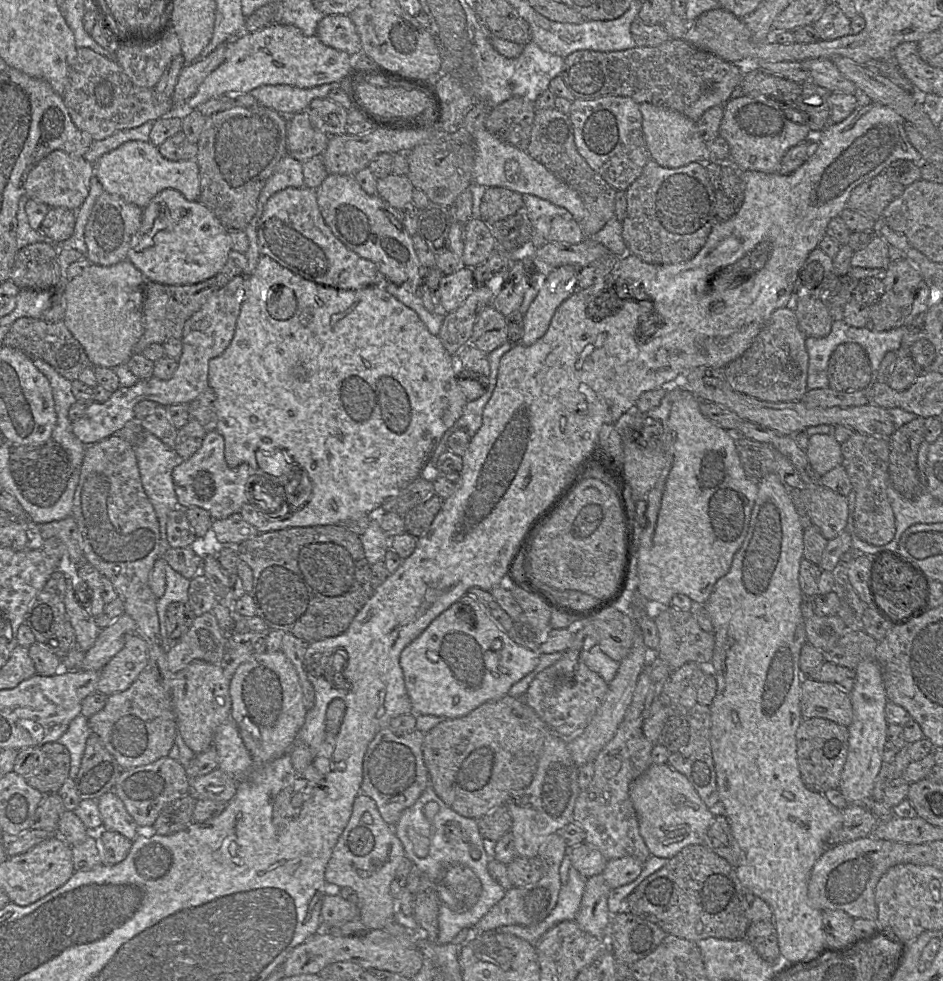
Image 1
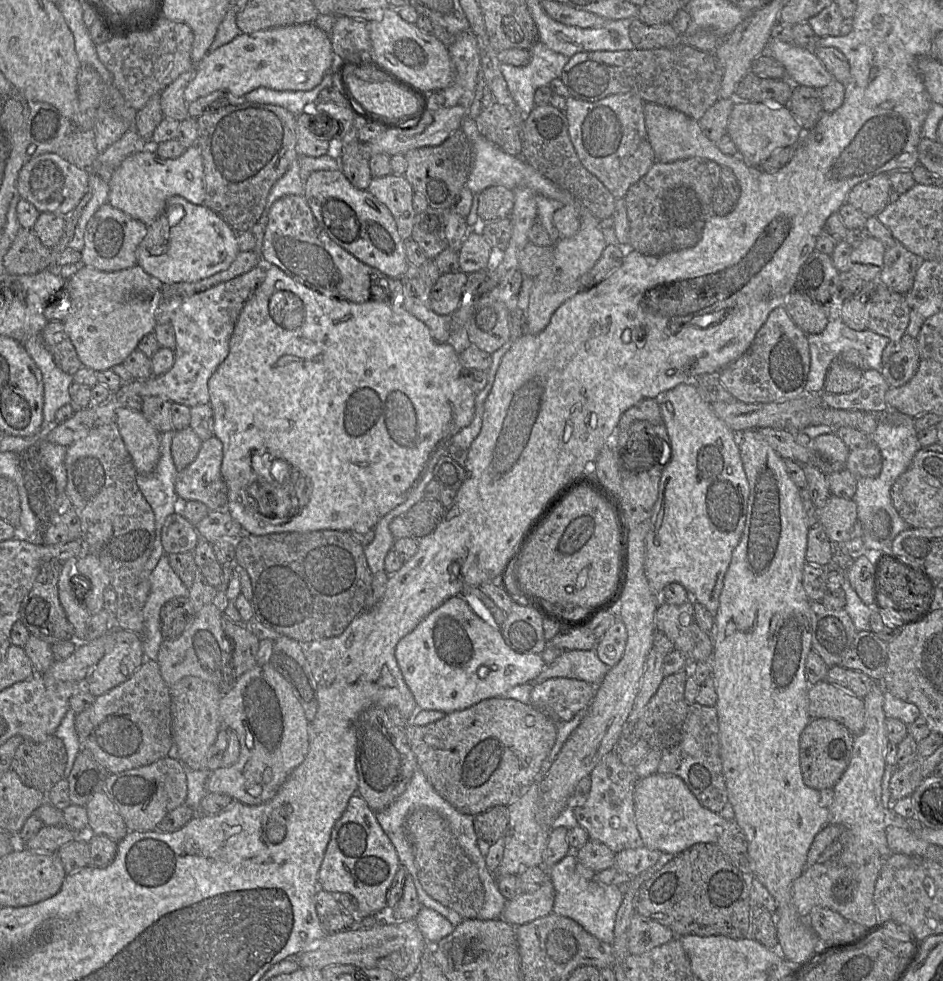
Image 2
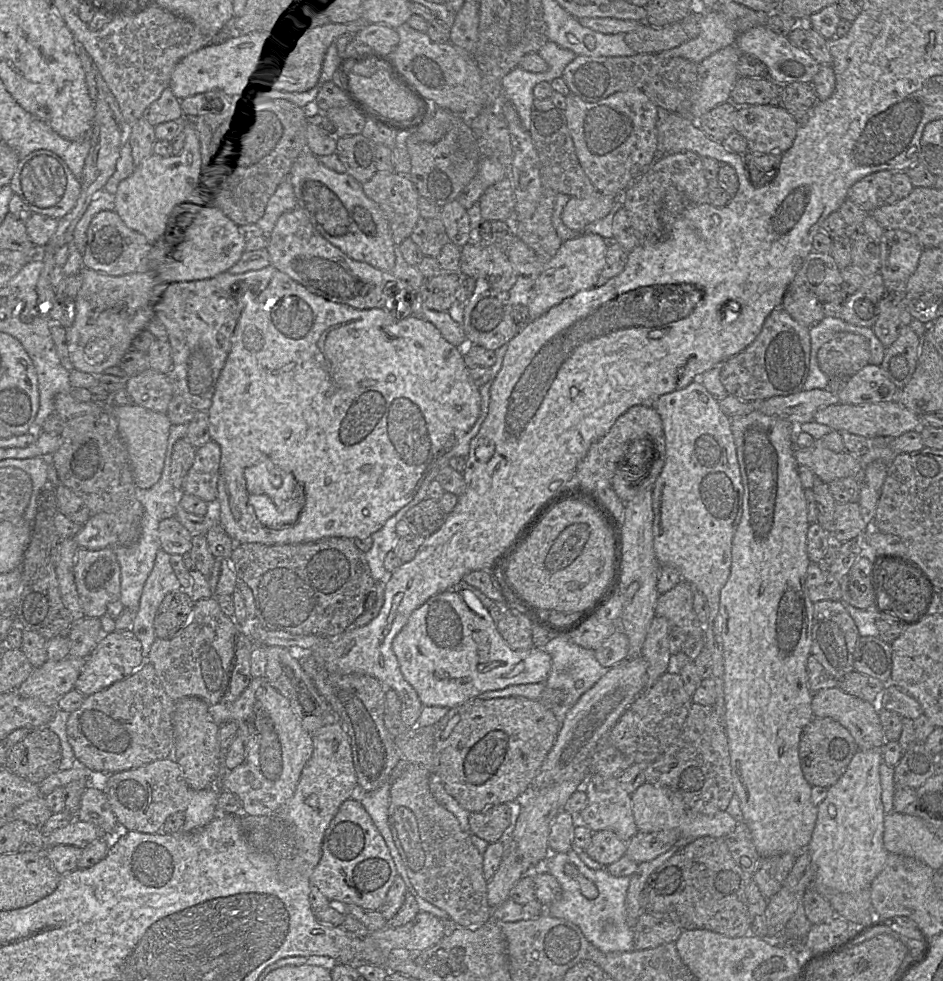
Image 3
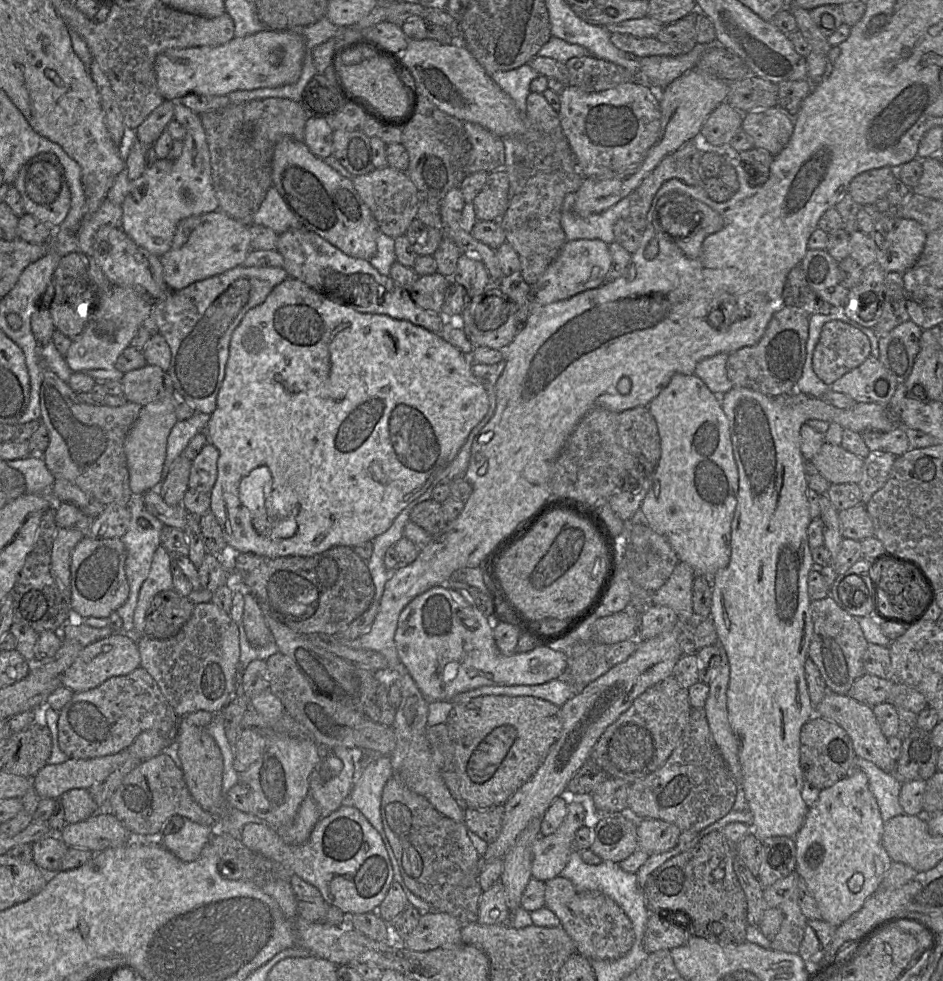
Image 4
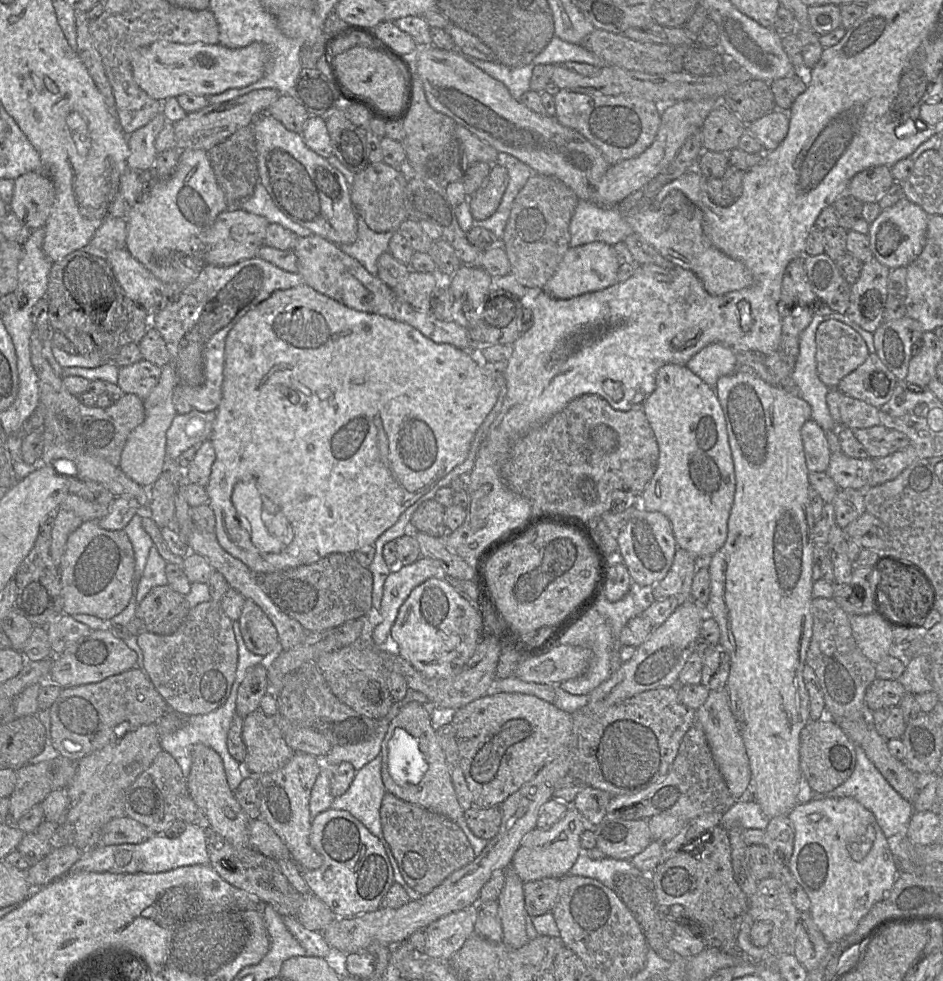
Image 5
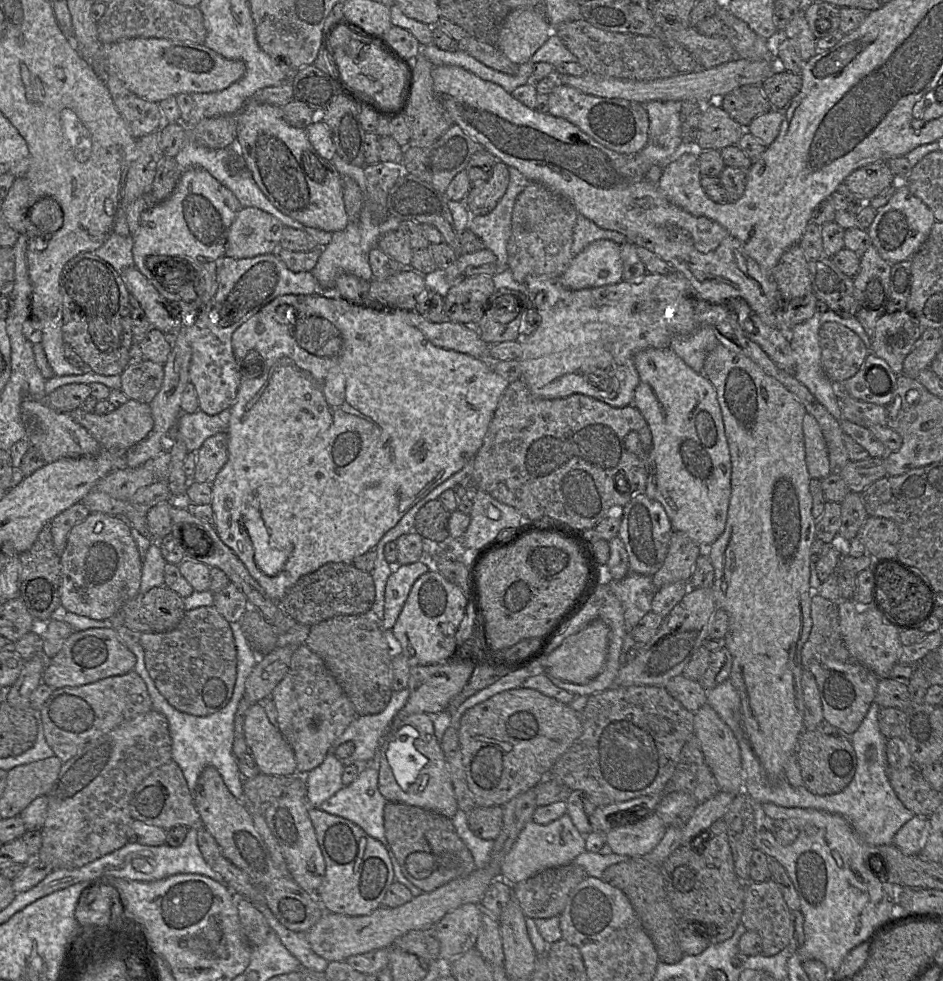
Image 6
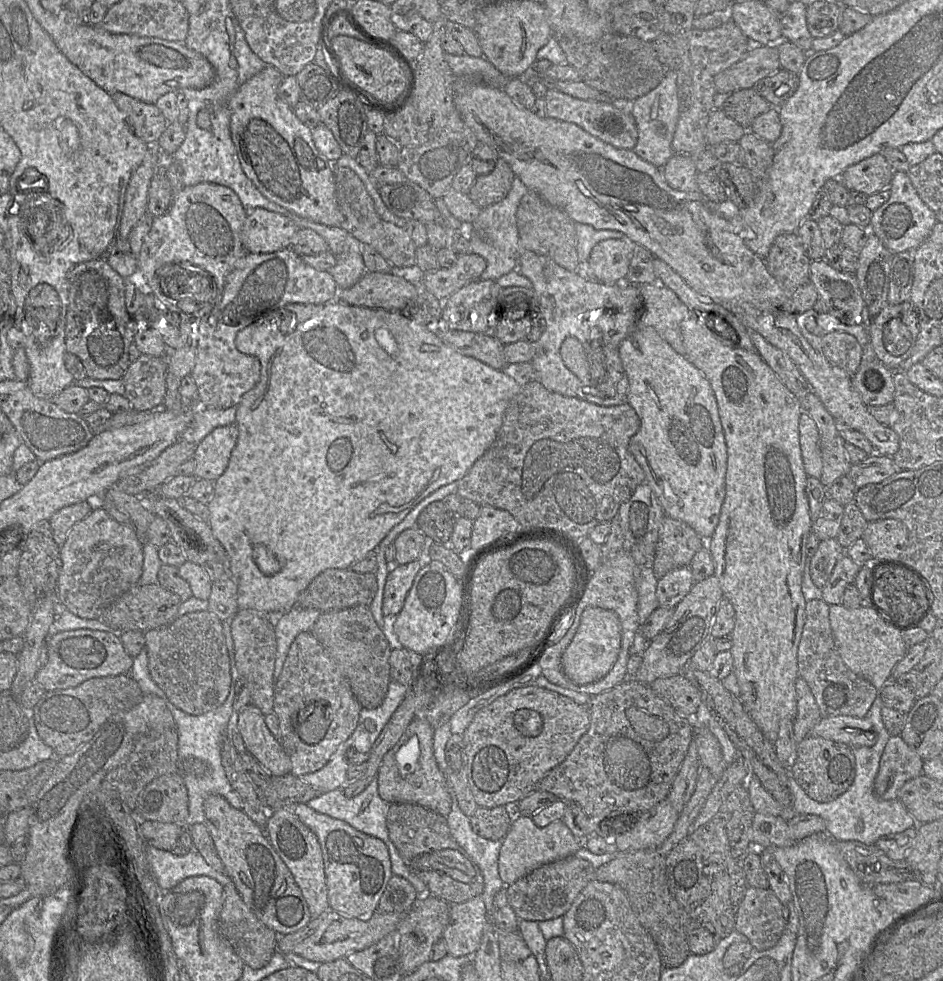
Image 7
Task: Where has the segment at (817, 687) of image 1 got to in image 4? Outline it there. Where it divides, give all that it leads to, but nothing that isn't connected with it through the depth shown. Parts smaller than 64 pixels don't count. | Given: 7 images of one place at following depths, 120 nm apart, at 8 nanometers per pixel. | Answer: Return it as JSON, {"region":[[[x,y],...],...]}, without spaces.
{"region":[[[827,691],[814,710],[815,715],[834,721],[847,732],[857,756],[873,762],[887,773],[895,773],[896,761],[890,756],[888,739],[882,733],[871,706],[858,702],[849,695]]]}

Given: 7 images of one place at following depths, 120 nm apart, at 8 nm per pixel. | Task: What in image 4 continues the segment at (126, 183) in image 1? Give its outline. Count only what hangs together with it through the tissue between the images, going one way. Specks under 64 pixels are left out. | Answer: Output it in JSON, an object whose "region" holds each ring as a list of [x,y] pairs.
{"region":[[[175,102],[174,120],[186,129],[186,137],[181,155],[175,160],[167,158],[157,159],[140,178],[130,181],[129,193],[121,205],[122,230],[138,246],[158,257],[161,257],[170,250],[177,225],[181,220],[190,216],[219,210],[219,202],[216,198],[211,179],[210,152],[201,115],[194,113],[180,102]]]}

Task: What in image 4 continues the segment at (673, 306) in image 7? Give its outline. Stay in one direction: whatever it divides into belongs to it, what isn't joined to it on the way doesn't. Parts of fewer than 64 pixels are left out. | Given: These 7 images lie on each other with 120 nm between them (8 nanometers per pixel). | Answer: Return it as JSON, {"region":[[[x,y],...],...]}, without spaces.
{"region":[[[719,353],[700,361],[695,367],[694,374],[706,384],[712,393],[718,396],[724,395],[734,387],[727,376],[728,356],[729,354]]]}

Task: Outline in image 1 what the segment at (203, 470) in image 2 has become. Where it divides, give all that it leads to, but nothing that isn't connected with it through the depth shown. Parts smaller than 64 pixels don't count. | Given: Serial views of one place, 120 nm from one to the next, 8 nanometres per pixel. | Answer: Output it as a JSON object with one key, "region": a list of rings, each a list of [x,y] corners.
{"region":[[[212,430],[206,433],[199,450],[187,460],[180,460],[179,464],[173,469],[172,477],[174,490],[178,499],[178,506],[182,509],[190,507],[200,507],[211,515],[213,520],[220,520],[232,514],[240,513],[246,501],[246,483],[251,474],[256,473],[247,463],[231,469],[225,460],[225,441],[224,437],[217,431]]]}

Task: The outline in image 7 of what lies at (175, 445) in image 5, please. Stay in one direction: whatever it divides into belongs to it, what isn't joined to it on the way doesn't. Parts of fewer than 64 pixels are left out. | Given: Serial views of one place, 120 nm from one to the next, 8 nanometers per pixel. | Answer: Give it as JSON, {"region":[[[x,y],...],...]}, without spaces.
{"region":[[[197,403],[195,407],[187,409],[192,410],[192,421],[187,428],[183,439],[193,444],[199,444],[204,437],[217,427],[235,425],[236,407],[230,407],[227,409],[201,408],[200,404]]]}

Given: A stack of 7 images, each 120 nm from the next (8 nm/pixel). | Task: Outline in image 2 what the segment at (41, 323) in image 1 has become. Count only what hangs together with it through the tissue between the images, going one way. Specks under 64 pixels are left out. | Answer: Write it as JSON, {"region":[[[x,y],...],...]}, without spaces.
{"region":[[[48,322],[41,337],[44,347],[51,353],[56,365],[63,372],[73,376],[83,366],[75,347],[65,332],[63,322]]]}

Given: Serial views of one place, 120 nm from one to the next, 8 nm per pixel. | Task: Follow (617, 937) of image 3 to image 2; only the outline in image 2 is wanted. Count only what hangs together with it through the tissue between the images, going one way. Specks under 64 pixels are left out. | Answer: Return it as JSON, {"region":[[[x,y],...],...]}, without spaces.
{"region":[[[571,852],[547,870],[555,889],[553,913],[573,919],[592,936],[612,944],[616,916],[624,899],[623,889],[621,886],[584,879],[576,872],[577,863],[575,853]]]}

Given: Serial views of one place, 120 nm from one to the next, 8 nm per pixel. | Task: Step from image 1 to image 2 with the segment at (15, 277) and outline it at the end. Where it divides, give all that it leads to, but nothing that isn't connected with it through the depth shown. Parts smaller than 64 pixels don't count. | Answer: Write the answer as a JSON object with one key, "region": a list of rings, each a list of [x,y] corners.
{"region":[[[20,228],[3,258],[8,275],[29,275],[51,269],[51,250],[45,247],[32,229]]]}

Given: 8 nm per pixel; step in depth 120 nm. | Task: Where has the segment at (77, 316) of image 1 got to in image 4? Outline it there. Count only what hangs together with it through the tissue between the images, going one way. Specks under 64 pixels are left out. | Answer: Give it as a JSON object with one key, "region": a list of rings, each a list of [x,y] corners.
{"region":[[[112,286],[100,299],[97,308],[89,315],[83,331],[74,339],[67,351],[65,361],[72,372],[93,369],[115,369],[120,354],[130,346],[143,322],[152,315],[153,299],[144,291],[134,288]]]}

